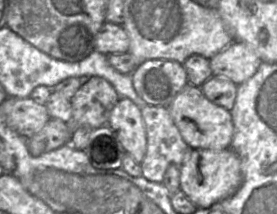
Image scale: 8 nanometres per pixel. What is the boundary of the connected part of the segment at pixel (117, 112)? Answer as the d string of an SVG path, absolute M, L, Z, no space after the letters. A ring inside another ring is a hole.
M122 97L112 109L107 125L116 133L126 153L141 163L147 151L141 109L131 99Z

